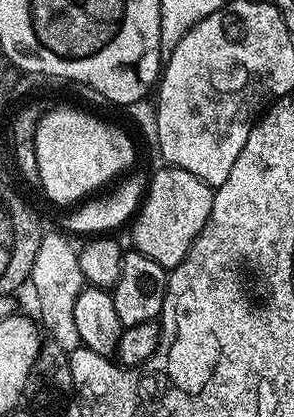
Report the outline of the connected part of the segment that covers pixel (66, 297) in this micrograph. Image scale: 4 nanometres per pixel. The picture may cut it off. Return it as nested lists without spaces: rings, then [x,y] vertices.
[[[44,232],[40,236],[37,256],[33,261],[33,267],[31,268],[31,275],[29,278],[30,286],[31,288],[33,287],[35,291],[37,305],[41,313],[42,322],[40,321],[40,324],[43,327],[45,325],[49,333],[47,335],[66,353],[70,353],[71,351],[81,347],[80,339],[77,335],[77,326],[73,320],[73,306],[77,303],[77,295],[81,295],[81,291],[85,287],[85,282],[83,276],[81,275],[79,254],[77,252],[76,246],[74,244],[71,246],[68,241],[70,240],[62,232]]]

